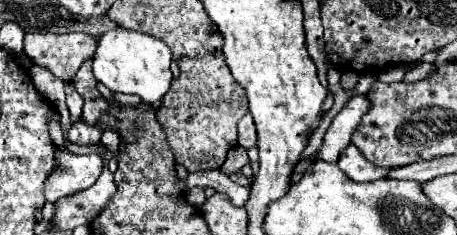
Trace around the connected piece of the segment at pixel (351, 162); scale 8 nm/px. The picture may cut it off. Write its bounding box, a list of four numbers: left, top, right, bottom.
[338,147,392,183]

